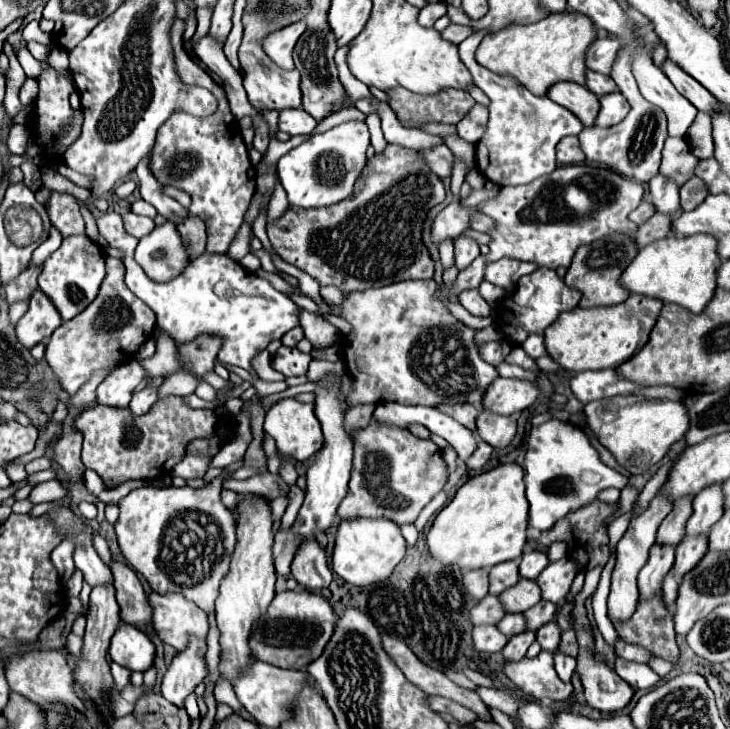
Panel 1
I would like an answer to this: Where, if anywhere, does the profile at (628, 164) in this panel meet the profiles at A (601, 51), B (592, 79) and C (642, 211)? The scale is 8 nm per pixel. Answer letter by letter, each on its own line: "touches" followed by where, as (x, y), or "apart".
A: touches (616, 59)
B: touches (614, 81)
C: apart

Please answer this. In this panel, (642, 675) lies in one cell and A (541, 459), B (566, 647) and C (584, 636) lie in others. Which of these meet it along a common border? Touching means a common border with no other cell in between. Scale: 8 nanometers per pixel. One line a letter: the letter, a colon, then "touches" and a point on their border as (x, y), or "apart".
A: apart
B: apart
C: touches (623, 680)

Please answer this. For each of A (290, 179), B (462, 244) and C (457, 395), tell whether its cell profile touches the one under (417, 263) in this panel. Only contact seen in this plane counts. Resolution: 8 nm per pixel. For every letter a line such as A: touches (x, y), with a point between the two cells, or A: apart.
A: touches (338, 202)
B: apart
C: touches (388, 284)

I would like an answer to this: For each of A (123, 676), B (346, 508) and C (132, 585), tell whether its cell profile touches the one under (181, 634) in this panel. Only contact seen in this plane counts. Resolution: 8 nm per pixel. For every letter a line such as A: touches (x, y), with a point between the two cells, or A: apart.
A: apart
B: apart
C: touches (152, 609)

